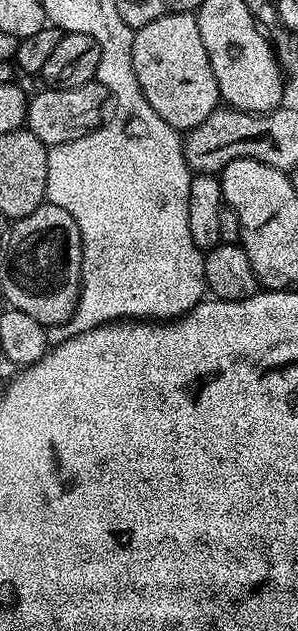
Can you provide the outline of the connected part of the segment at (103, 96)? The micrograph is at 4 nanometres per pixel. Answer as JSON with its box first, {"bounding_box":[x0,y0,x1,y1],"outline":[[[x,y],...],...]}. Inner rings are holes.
{"bounding_box":[25,79,111,146],"outline":[[[96,79],[74,88],[45,86],[42,89],[42,92],[37,92],[34,96],[32,93],[28,97],[25,109],[25,124],[29,132],[35,134],[35,138],[39,138],[39,142],[47,146],[75,142],[75,138],[83,138],[93,129],[101,127],[106,115],[105,103],[108,105],[111,97],[109,91],[98,84]]]}

